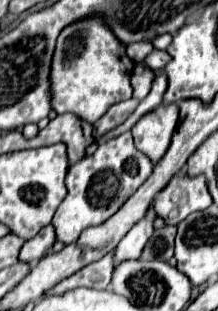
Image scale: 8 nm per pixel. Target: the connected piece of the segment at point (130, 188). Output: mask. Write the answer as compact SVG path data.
M130 131L106 143L100 143L94 155L88 155L84 157L84 161L72 165L72 169L66 175L68 195L64 197L64 201L52 217L56 241L62 241L64 245L74 243L86 227L100 225L106 219L110 219L124 205L124 201L148 179L152 167L154 165L148 161L148 157L136 151Z

